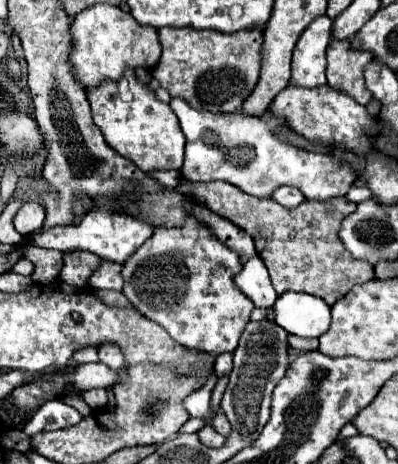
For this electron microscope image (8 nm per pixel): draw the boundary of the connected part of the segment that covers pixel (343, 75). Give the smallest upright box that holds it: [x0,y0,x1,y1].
[326,40,372,104]

